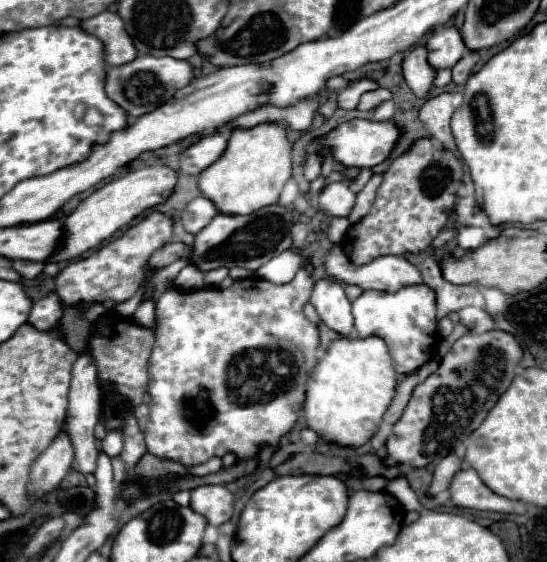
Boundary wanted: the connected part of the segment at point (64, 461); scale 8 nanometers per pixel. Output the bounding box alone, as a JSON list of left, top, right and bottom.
[29,429,75,499]

